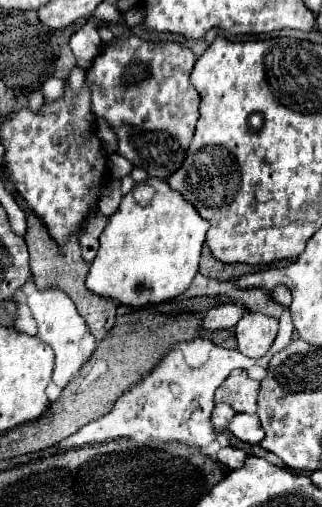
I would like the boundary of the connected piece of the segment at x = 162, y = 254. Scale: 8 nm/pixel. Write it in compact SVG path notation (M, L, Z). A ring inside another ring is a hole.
M153 181L151 187L153 195L145 203L133 193L123 197L99 237L101 247L87 275L87 287L93 293L133 307L171 301L191 285L199 271L199 253L205 243L205 233L211 227L167 181Z

